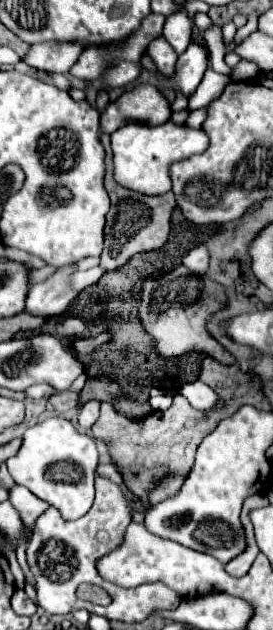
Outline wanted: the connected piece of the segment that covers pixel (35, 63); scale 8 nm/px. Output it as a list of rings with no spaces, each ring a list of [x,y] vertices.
[[[40,43],[32,45],[22,61],[34,69],[48,73],[68,73],[68,69],[80,57],[82,47],[78,43]]]

